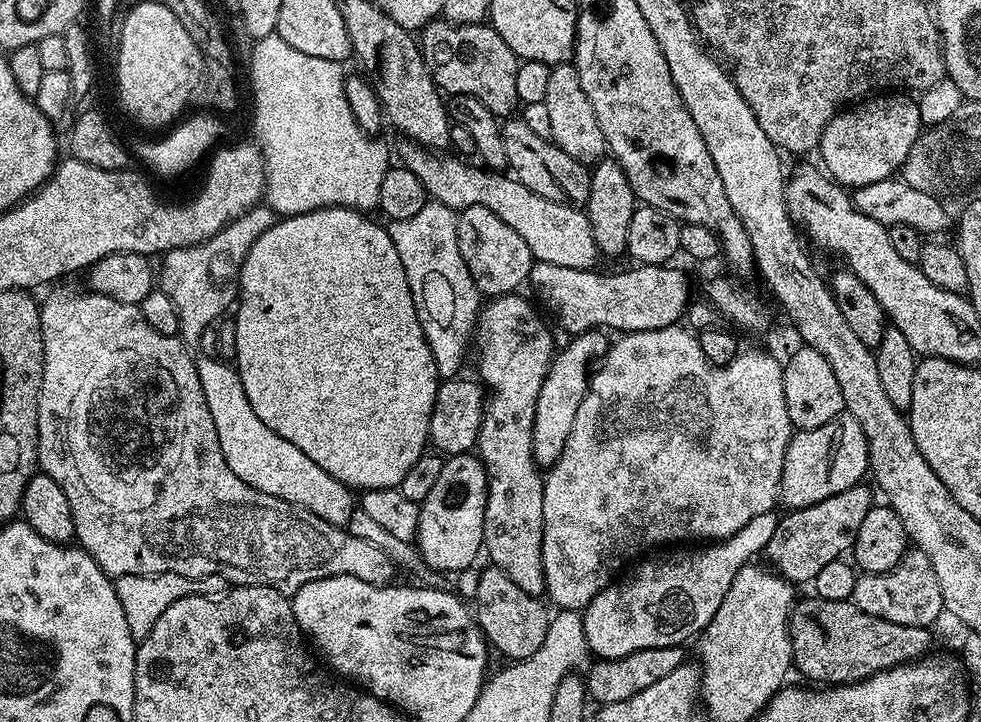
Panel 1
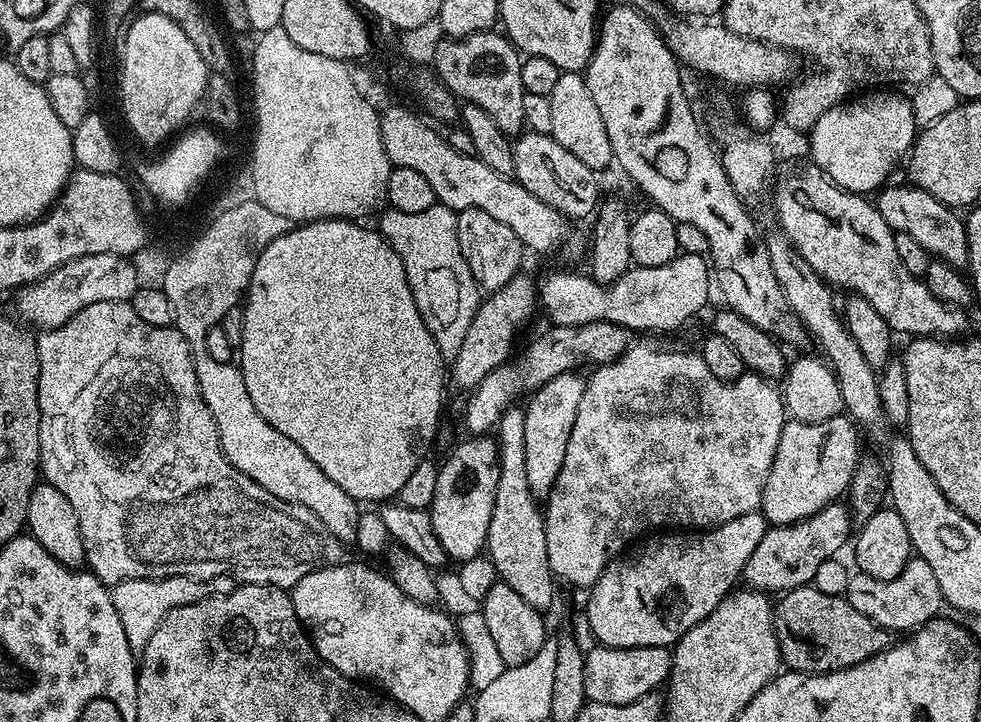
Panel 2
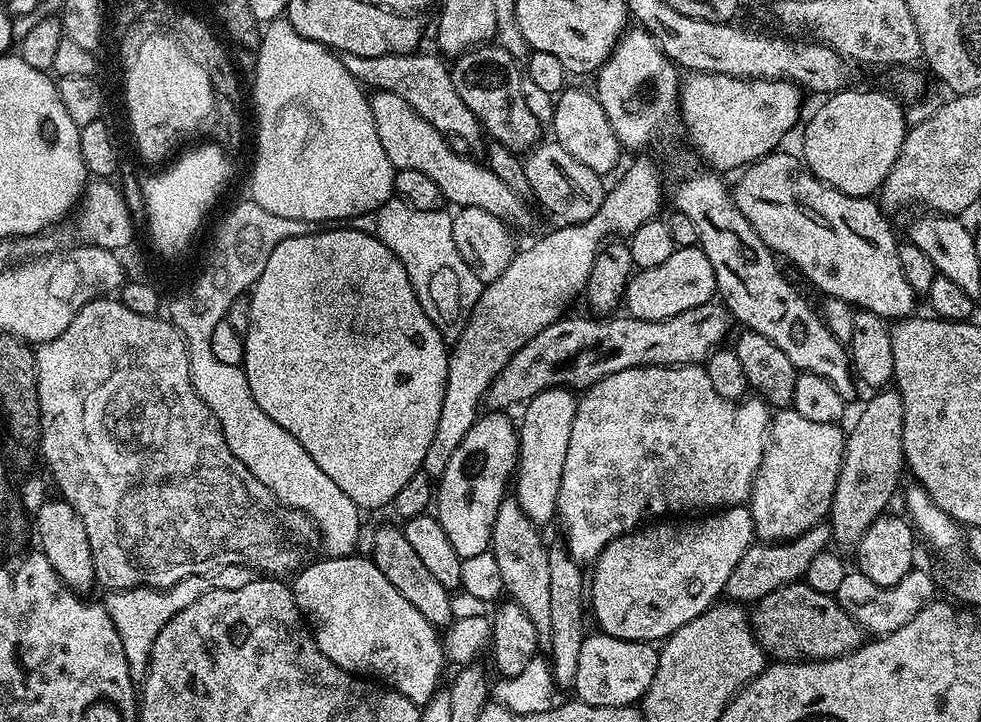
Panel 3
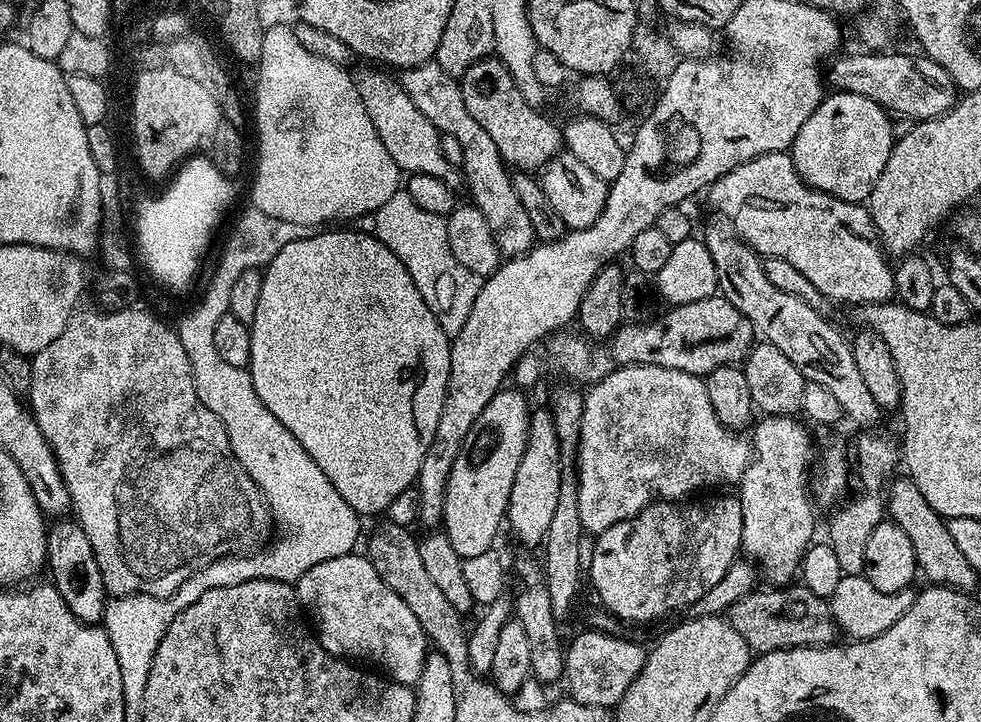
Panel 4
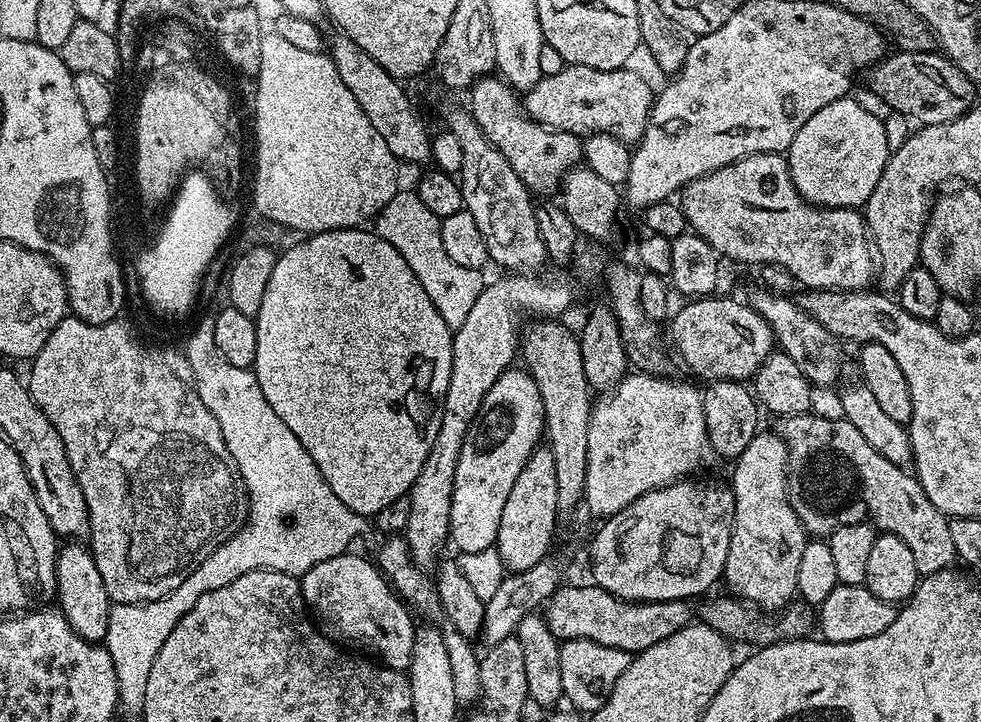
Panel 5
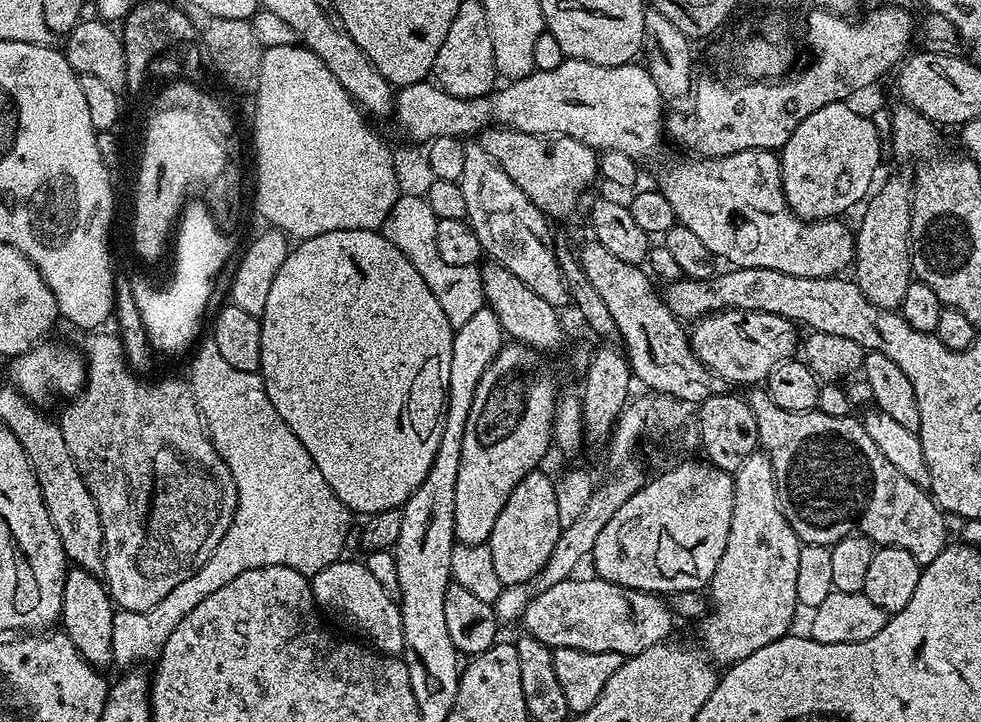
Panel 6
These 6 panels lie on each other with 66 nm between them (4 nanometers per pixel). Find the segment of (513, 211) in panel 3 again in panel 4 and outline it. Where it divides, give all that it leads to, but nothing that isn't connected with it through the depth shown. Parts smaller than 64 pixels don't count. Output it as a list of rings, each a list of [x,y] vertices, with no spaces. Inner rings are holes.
[[[364,66],[360,73],[356,72],[354,79],[358,90],[358,96],[370,114],[370,121],[374,122],[374,130],[378,130],[378,138],[382,138],[382,146],[390,158],[400,167],[401,173],[430,174],[440,178],[453,189],[459,189],[462,184],[462,176],[452,163],[442,154],[440,145],[441,133],[430,119],[414,106],[410,94],[402,90],[399,79],[386,76],[379,67]],[[380,71],[380,72],[379,72]]]

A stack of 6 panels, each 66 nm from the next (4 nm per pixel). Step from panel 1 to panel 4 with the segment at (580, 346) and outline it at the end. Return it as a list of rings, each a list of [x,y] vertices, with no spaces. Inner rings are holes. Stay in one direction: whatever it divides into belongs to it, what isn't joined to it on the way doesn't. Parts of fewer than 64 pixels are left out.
[[[547,407],[540,408],[528,417],[528,441],[522,450],[522,462],[518,462],[518,474],[508,499],[506,528],[526,544],[543,545],[546,530],[554,519],[554,506],[558,506],[560,485],[560,443],[554,430],[552,413]]]

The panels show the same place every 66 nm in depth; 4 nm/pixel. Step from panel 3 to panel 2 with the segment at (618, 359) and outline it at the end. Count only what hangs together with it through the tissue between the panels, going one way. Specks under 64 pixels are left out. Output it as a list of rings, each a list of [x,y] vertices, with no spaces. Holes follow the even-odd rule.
[[[596,321],[576,328],[552,326],[548,330],[545,336],[538,337],[520,357],[517,355],[505,360],[467,393],[468,401],[464,404],[465,433],[474,436],[491,433],[499,425],[505,409],[515,401],[512,400],[515,396],[527,397],[550,382],[550,378],[583,369],[583,364],[599,366],[614,362],[630,347],[630,332],[623,326],[608,321]]]

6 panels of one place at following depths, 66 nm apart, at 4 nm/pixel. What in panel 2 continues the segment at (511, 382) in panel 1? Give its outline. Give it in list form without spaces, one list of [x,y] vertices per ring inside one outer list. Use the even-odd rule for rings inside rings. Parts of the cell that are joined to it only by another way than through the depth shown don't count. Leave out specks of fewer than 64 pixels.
[[[509,406],[505,409],[498,425],[499,432],[500,473],[494,514],[490,514],[486,555],[494,562],[499,583],[511,586],[529,606],[544,614],[556,596],[558,581],[552,575],[546,554],[544,514],[541,505],[536,505],[539,504],[537,497],[533,496],[530,482],[526,479],[526,418],[523,407]]]

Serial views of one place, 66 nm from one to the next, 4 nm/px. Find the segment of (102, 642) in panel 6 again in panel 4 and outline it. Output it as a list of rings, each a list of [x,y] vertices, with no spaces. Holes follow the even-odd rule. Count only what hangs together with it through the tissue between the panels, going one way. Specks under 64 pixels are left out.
[[[60,518],[56,525],[48,528],[47,571],[52,571],[50,583],[56,587],[58,594],[70,606],[72,613],[84,624],[100,624],[104,619],[106,593],[102,582],[102,570],[98,570],[98,562],[94,558],[94,550],[90,550],[90,538],[86,538],[86,530],[72,518]]]

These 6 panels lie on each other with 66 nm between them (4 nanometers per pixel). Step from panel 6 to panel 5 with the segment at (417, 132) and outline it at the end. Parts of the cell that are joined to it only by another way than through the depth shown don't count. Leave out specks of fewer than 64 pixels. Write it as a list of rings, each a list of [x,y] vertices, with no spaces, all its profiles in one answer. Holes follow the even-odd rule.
[[[567,65],[558,74],[543,76],[529,92],[523,93],[522,107],[531,120],[555,132],[572,132],[581,138],[593,132],[607,132],[625,142],[639,141],[652,112],[654,88],[652,92],[638,73],[628,71],[627,67],[607,72],[590,66]]]

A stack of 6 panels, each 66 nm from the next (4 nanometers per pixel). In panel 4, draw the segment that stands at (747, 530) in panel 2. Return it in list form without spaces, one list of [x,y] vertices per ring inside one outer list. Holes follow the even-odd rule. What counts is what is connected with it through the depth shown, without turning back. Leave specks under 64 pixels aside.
[[[720,494],[709,495],[712,496],[709,500],[653,502],[631,520],[618,522],[595,537],[596,545],[592,548],[592,561],[586,564],[586,576],[592,579],[597,598],[609,608],[605,609],[617,621],[648,624],[679,608],[691,609],[692,604],[705,596],[710,586],[715,586],[722,579],[722,574],[730,570],[742,552],[742,506],[735,495],[716,495]]]

